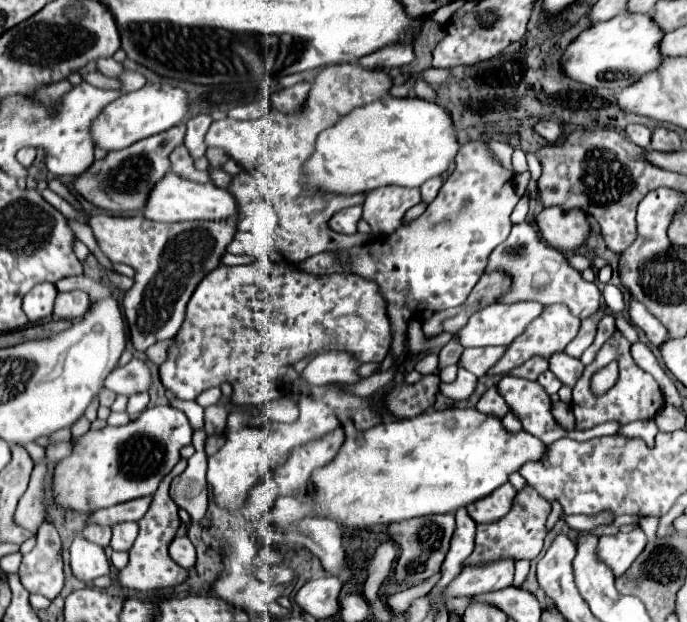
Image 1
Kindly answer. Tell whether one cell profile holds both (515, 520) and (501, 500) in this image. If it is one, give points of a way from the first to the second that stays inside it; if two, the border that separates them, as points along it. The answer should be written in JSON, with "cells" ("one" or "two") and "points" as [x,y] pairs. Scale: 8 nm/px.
{"cells":"two","points":[[476,524],[496,522],[503,518],[503,516],[506,516],[509,510],[511,510],[518,491]]}

